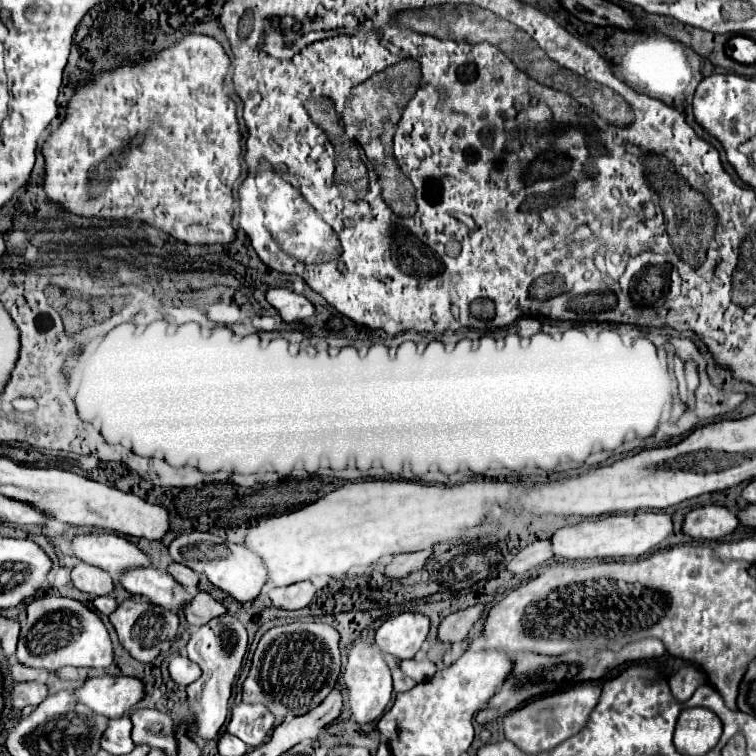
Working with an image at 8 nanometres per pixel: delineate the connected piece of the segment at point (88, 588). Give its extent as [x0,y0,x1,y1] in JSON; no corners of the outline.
[71,563,113,595]

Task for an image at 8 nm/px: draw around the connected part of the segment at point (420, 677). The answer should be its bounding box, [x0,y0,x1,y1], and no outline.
[399,659,438,683]

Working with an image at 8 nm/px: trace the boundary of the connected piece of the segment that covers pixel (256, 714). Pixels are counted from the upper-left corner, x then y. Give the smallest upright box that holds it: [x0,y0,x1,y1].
[227,703,275,749]

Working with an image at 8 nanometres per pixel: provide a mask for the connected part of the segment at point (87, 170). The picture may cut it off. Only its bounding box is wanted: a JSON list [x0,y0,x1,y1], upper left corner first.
[43,35,241,243]

